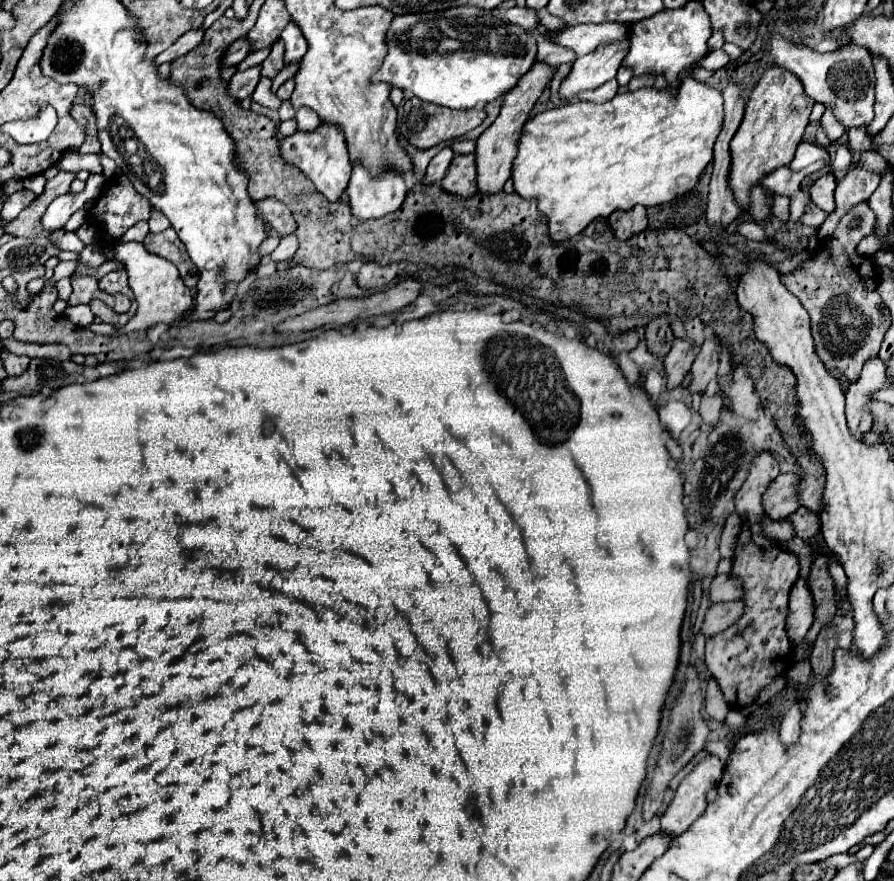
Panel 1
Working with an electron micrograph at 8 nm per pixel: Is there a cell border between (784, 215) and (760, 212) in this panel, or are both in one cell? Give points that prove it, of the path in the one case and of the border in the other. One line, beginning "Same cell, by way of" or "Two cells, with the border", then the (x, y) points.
Two cells, with the border (772, 215), (771, 203), (773, 203), (773, 197), (776, 194)

